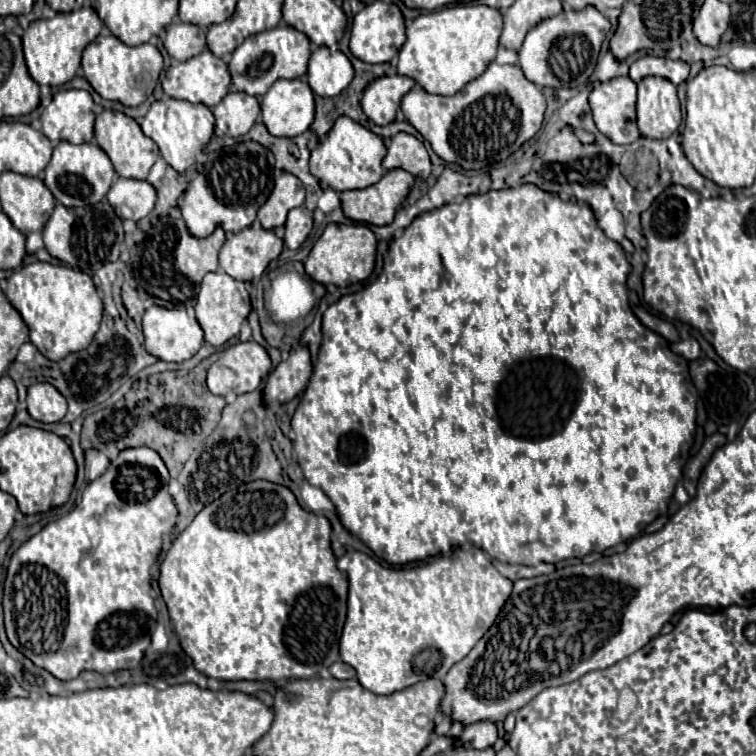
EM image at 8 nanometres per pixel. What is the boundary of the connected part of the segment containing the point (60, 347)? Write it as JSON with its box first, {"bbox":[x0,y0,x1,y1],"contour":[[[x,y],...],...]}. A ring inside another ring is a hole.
{"bbox":[5,261,103,361],"contour":[[[37,261],[13,271],[7,283],[9,287],[5,295],[27,323],[31,343],[41,355],[45,355],[49,361],[59,361],[69,353],[89,347],[103,315],[103,301],[97,295],[89,275],[67,265]]]}

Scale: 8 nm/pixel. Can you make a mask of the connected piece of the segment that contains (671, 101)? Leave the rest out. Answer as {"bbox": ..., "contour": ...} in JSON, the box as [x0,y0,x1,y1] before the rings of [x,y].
{"bbox":[637,77,681,139],"contour":[[[647,77],[637,83],[637,125],[647,139],[667,139],[681,125],[677,89],[663,77]]]}

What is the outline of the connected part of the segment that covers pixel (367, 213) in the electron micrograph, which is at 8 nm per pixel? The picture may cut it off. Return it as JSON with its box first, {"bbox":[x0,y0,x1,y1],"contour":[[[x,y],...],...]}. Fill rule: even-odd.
{"bbox":[341,169,413,225],"contour":[[[393,169],[383,179],[363,191],[343,191],[341,203],[349,219],[369,225],[389,225],[397,207],[413,189],[413,175],[403,169]]]}

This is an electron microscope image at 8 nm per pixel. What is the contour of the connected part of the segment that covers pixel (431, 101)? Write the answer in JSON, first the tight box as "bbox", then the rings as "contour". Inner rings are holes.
{"bbox":[401,63,545,169],"contour":[[[491,63],[481,77],[467,83],[463,91],[453,97],[431,95],[415,85],[403,97],[401,111],[441,159],[459,163],[457,155],[463,151],[463,169],[483,169],[507,159],[541,129],[545,97],[543,91],[523,75],[519,65]]]}

